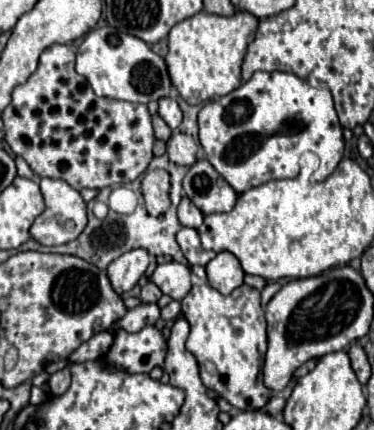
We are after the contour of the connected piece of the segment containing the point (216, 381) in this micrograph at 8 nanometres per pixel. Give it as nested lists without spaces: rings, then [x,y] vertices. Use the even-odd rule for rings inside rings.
[[[208,283],[194,285],[182,299],[182,315],[190,323],[186,349],[200,363],[204,385],[240,411],[266,407],[272,391],[262,379],[260,349],[266,349],[266,319],[260,305],[260,291],[242,285],[230,295],[222,295]]]

